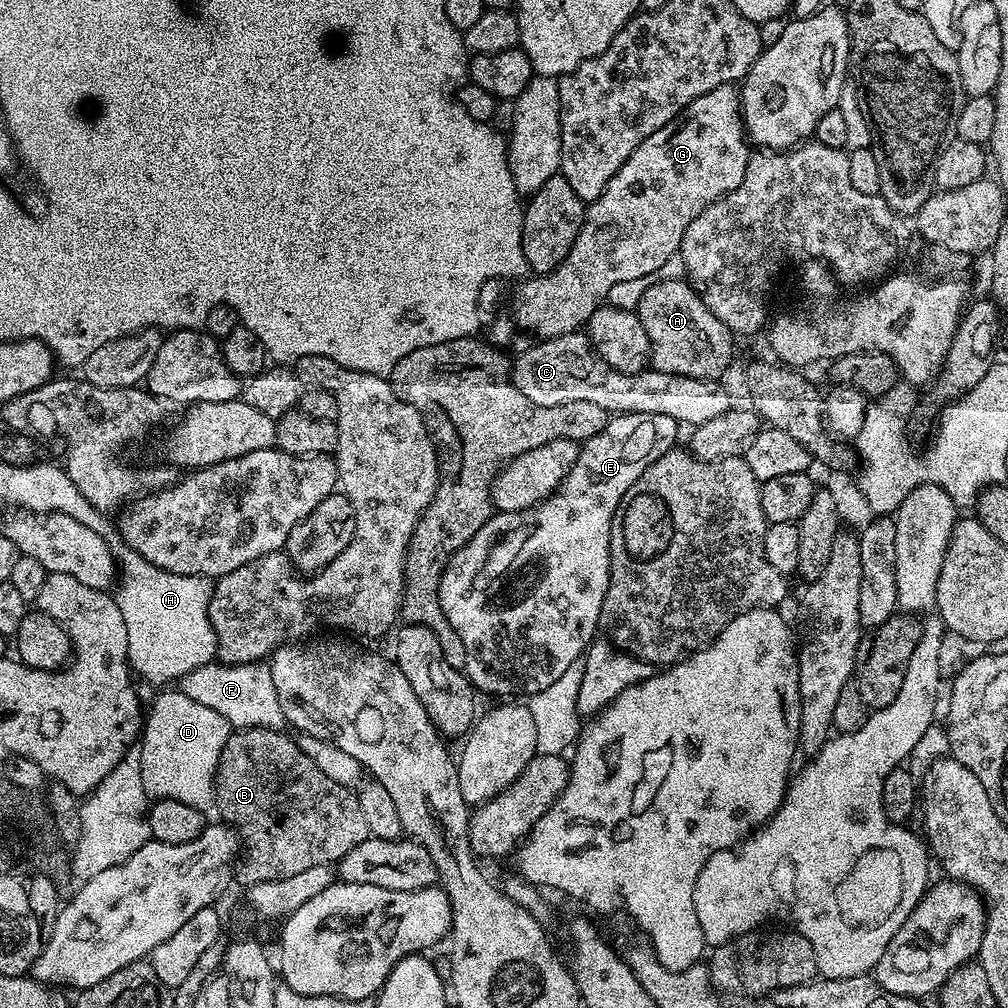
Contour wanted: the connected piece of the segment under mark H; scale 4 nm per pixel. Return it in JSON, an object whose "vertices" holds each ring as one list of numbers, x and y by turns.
{"vertices":[[125,547,123,551,124,553,121,551,118,556,119,563,122,565,122,575,119,577,118,587,114,592,114,599,118,606,118,610,122,614,122,620,126,622,126,630,128,631,128,662,131,671,135,673,137,677,140,675,142,679,149,680,152,684,164,684,160,686,171,685,168,684,171,680,173,680,173,682,179,682,184,676,190,674,191,671,213,659,214,649,216,647,216,631,212,629,212,620,208,616,208,604,212,601,213,581,207,576,172,574,166,570,162,570,158,566,154,566,150,562,146,562,146,558,139,556,132,548]]}

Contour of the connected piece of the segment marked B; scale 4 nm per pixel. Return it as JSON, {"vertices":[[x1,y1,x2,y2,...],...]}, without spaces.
{"vertices":[[242,728,233,731,226,746,222,746,216,767,214,808,220,811,219,819,235,828,240,838,242,855,234,869,234,880,241,886,294,878,294,874,302,874,314,866,335,865,370,836,366,818,362,818,359,795,334,782,334,778,326,778,285,732,275,728]]}

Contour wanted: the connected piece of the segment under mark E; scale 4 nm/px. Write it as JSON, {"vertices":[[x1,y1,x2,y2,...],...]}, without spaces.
{"vertices":[[626,412,616,414,609,419,608,424,601,432,594,434,590,439,580,444,580,453,566,478,556,487,548,499,541,504,535,504,533,508,518,510,517,512,496,512,466,542,466,546,458,549,444,568,442,582,440,583,440,601,442,610,446,618,450,618,450,626,458,630,458,638,462,638,462,643,466,645,466,675,472,682,473,689,481,693,489,692,492,698,524,698,530,697,535,692,546,690,546,686,551,686,553,682,558,682,570,666,577,663,587,653,589,644,597,635,600,626,600,611,604,595,608,589,608,575,610,574,610,538,612,537,612,520,616,517,616,507,622,502,626,490,638,482,638,478,645,472,650,464,658,462,662,454,673,451,677,447,676,431,678,425,674,418,666,418,666,414,638,414,637,412]]}

